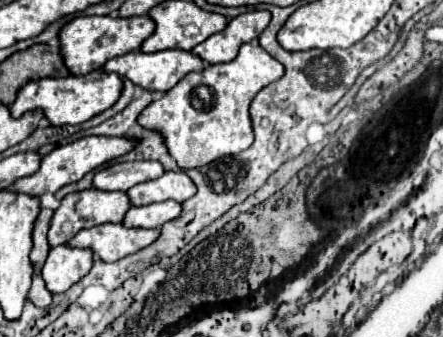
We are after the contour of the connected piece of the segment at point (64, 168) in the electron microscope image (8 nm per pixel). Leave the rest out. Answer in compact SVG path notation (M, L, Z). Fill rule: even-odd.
M95 135L77 139L73 143L67 143L67 145L61 145L41 159L41 167L39 167L37 173L33 173L29 177L23 177L23 179L17 179L15 181L15 191L17 193L27 193L27 195L37 195L37 197L41 197L43 193L55 193L61 187L79 181L89 171L99 169L105 163L133 151L137 145L139 145L139 139L131 139L131 137L95 137Z

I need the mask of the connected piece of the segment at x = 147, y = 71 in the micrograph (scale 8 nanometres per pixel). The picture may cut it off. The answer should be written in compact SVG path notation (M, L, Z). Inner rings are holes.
M165 49L165 51L155 51L155 53L131 51L131 53L125 53L121 57L109 59L103 69L107 69L107 73L117 73L121 77L127 77L135 85L141 85L143 89L149 89L149 91L169 91L187 73L191 73L191 71L203 71L203 67L205 67L203 59L199 55L195 55L195 53L191 53L191 51Z

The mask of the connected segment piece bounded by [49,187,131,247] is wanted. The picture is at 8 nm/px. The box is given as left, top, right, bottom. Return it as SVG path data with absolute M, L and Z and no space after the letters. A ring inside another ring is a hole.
M85 189L77 193L69 193L63 201L61 207L55 211L49 227L49 245L57 247L63 243L69 243L71 237L75 237L81 229L103 225L103 223L121 223L125 213L129 211L131 201L125 191L101 191L101 189Z

